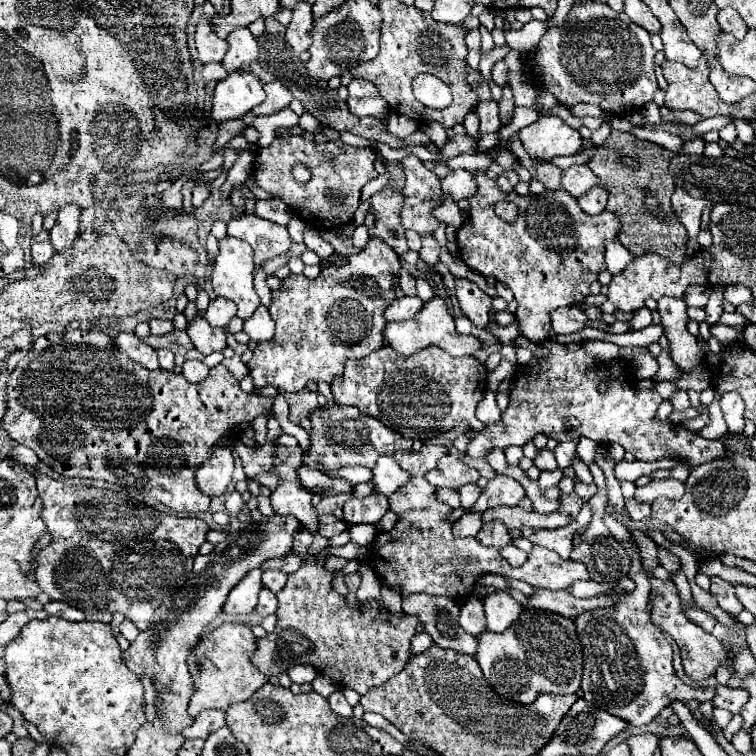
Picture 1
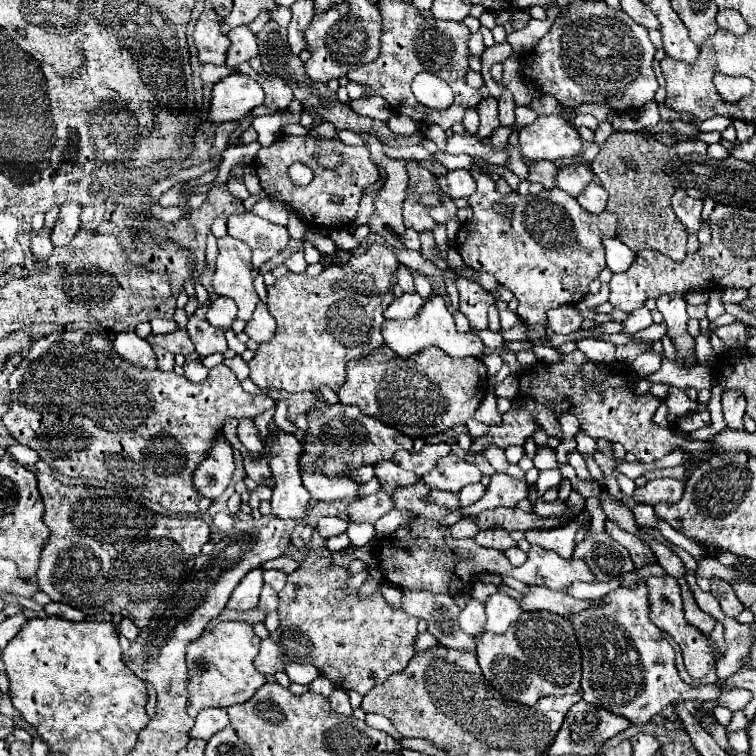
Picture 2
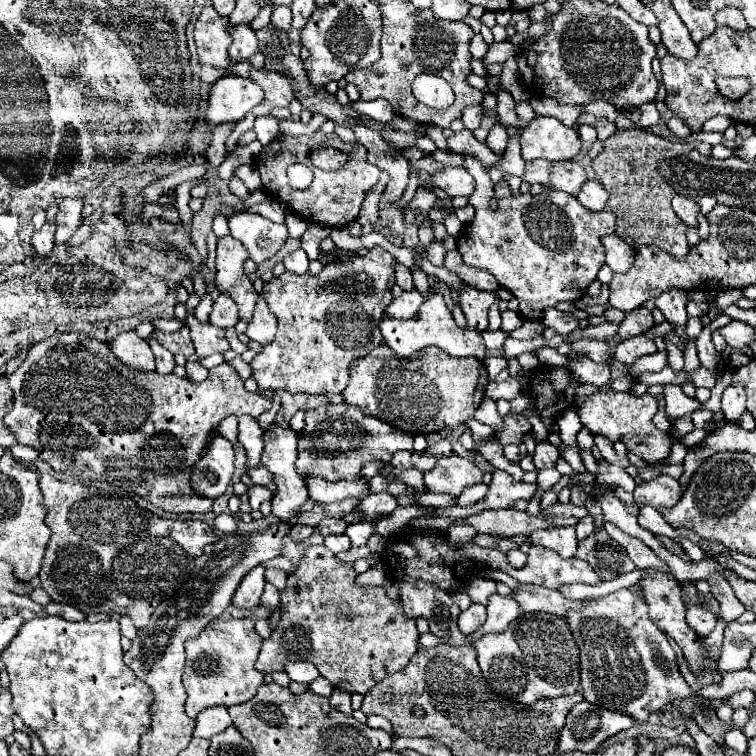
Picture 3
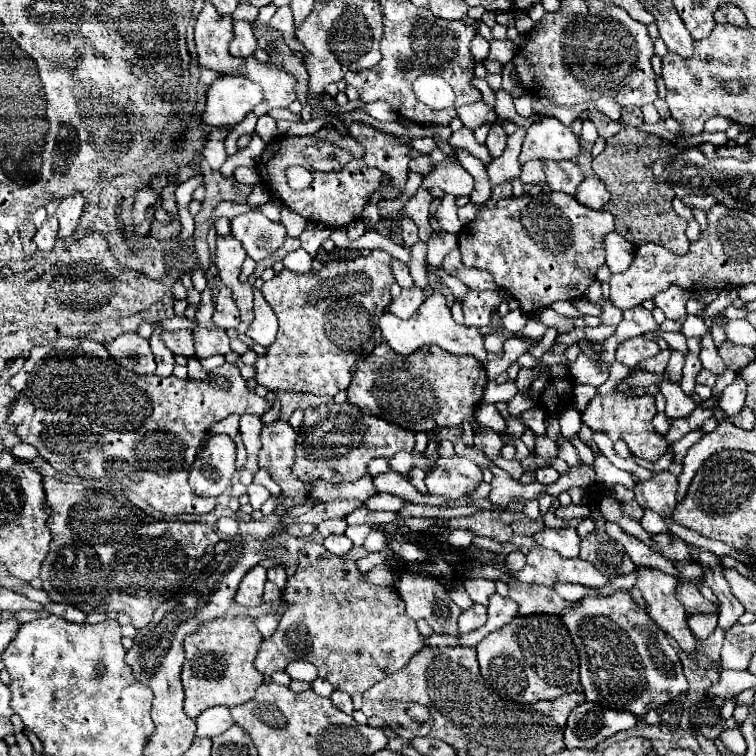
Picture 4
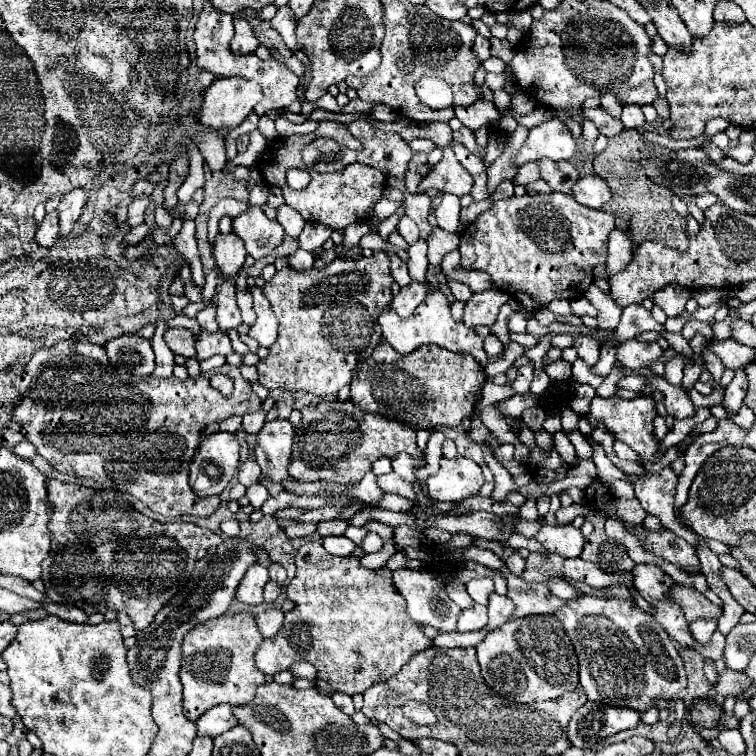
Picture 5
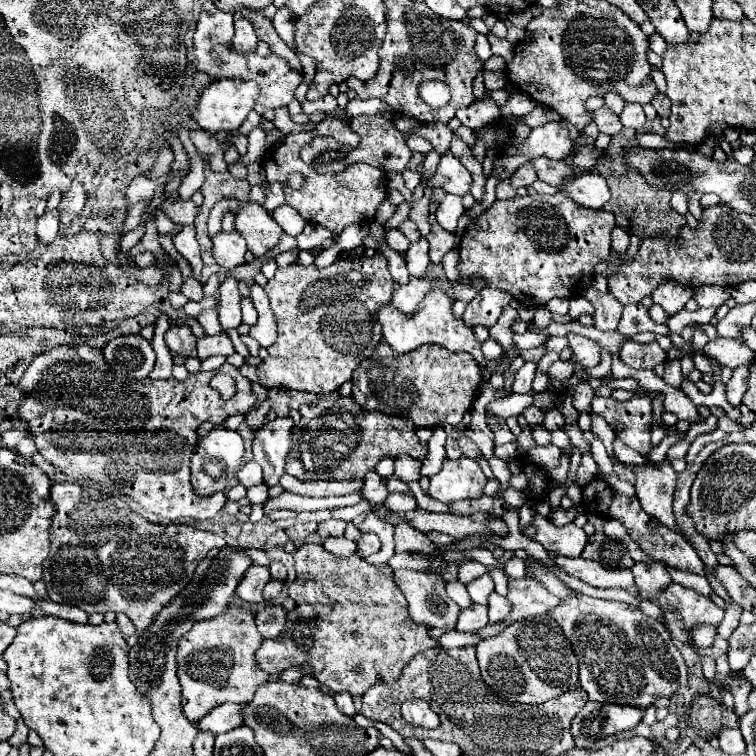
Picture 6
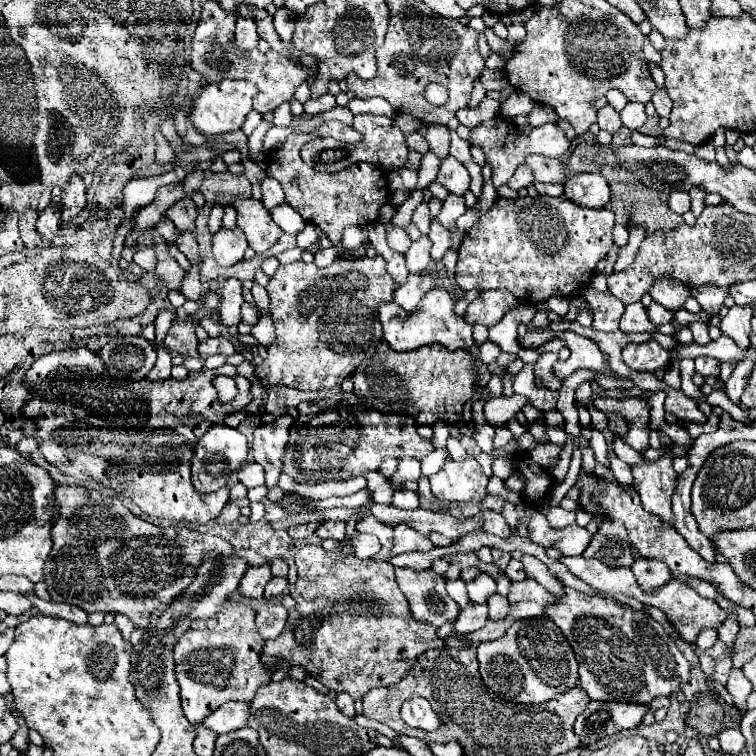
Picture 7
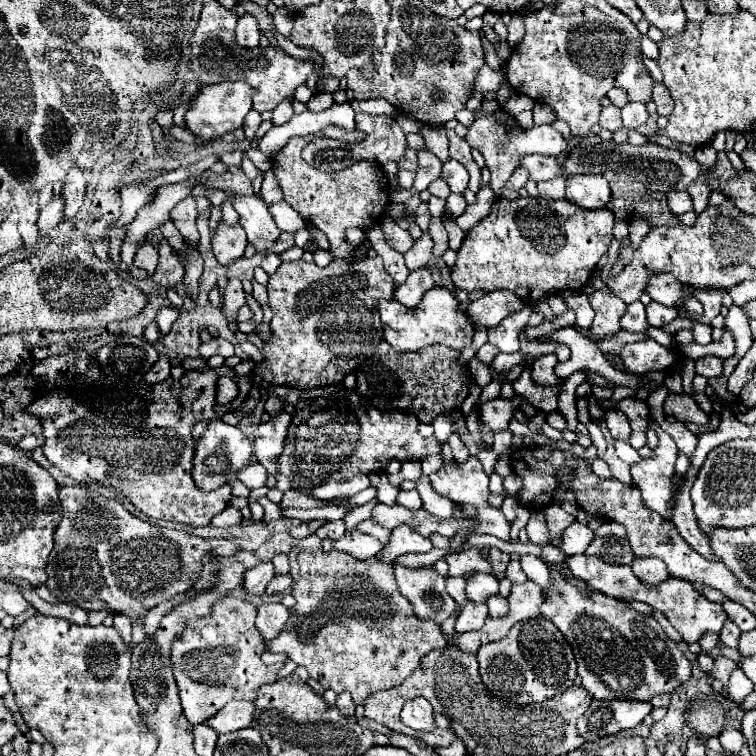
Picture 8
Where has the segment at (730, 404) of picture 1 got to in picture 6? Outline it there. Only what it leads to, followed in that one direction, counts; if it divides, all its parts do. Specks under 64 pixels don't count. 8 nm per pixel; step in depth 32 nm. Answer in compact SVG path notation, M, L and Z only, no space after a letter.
M750 364L738 366L738 368L734 370L734 376L732 376L732 380L726 384L726 398L728 398L728 402L730 402L734 408L738 408L738 406L740 406L740 402L742 402L742 396L744 396L744 392L746 392L748 368L750 368Z

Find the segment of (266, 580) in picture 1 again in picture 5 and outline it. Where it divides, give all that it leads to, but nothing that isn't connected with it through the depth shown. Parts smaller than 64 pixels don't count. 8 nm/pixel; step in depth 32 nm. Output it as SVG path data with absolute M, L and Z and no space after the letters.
M270 564L268 572L270 572L270 580L272 580L272 582L286 586L286 570L284 570L282 564Z

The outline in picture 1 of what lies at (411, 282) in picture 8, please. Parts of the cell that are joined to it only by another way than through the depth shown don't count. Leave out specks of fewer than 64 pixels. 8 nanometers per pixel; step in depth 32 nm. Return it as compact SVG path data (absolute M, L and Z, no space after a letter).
M418 296L414 298L396 298L392 306L388 306L388 310L384 312L386 316L386 322L396 322L396 320L408 320L412 318L418 310L422 308L422 300Z

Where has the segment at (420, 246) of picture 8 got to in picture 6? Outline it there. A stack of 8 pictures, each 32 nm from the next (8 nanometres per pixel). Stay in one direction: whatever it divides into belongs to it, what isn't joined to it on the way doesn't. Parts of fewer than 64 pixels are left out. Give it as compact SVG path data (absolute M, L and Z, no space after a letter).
M420 238L418 242L412 242L410 248L406 250L406 264L412 276L422 278L426 274L426 268L430 264L428 260L428 240Z

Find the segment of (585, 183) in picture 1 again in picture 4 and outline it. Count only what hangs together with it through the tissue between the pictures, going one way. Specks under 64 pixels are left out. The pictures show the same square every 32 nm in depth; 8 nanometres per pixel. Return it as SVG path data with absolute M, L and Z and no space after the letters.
M564 160L564 162L546 162L546 176L548 176L548 186L552 190L562 190L570 196L576 196L576 188L578 184L586 178L582 168L578 164L574 164L572 160Z

